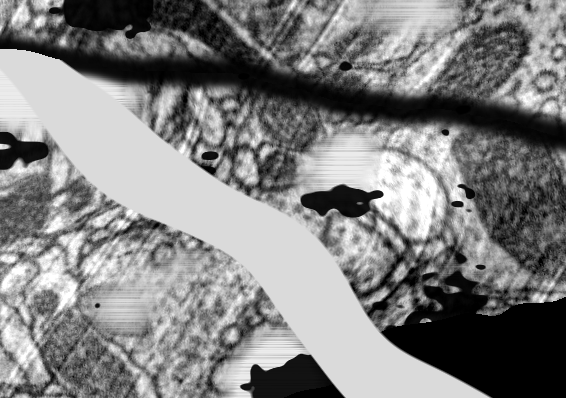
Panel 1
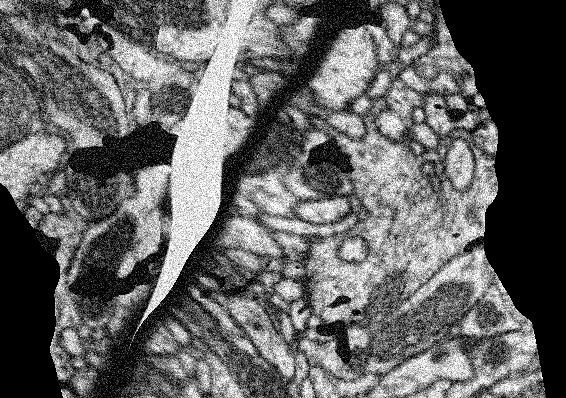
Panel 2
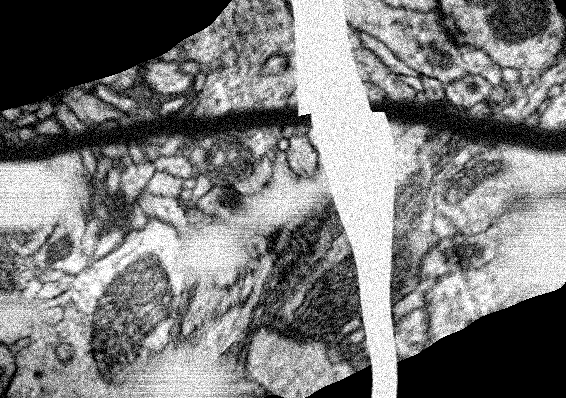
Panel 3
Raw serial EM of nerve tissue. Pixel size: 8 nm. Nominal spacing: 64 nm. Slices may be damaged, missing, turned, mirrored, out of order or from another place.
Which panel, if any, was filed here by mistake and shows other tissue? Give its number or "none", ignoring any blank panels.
none

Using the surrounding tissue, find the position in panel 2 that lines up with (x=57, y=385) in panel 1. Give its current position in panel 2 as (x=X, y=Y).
(x=443, y=348)

